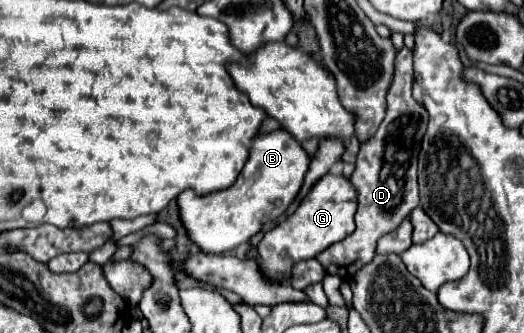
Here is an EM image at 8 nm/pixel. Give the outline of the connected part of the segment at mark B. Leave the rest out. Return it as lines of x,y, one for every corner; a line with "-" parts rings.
285,130
259,134
253,140
245,168
231,188
205,196
197,196
193,190
185,190
177,198
179,218
187,230
187,236
205,254
221,254
237,248
243,242
249,242
251,236
263,230
267,218
273,222
289,208
289,204
299,194
307,168
307,152

